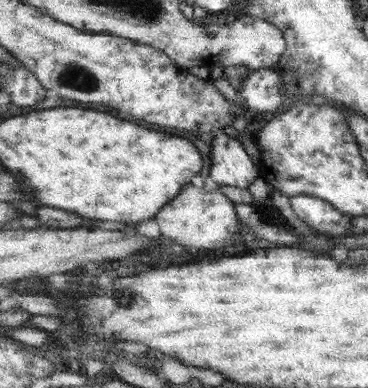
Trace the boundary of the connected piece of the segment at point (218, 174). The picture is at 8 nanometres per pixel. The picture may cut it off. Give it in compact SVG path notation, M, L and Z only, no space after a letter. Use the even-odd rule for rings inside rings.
M222 129L217 130L210 154L210 184L248 189L260 176L259 166L255 165L253 157L245 151L243 143L225 135Z

